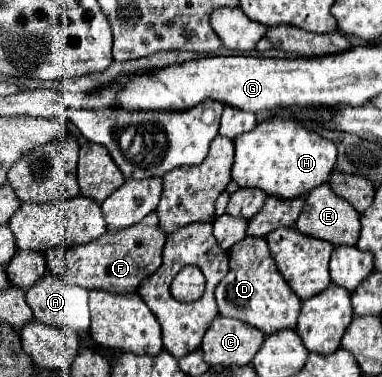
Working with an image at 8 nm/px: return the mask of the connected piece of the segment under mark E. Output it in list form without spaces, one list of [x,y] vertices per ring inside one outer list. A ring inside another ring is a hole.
[[[325,182],[325,186],[317,186],[317,190],[309,192],[305,206],[303,206],[303,212],[301,212],[295,226],[301,234],[309,234],[309,236],[315,236],[315,238],[329,240],[335,246],[341,246],[341,244],[355,246],[357,238],[359,238],[359,230],[361,230],[359,218],[361,218],[361,214],[355,212],[353,206],[347,200],[343,200],[341,196],[337,196],[333,192],[333,188]]]

